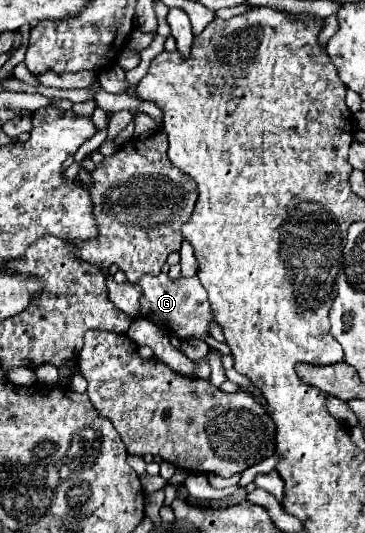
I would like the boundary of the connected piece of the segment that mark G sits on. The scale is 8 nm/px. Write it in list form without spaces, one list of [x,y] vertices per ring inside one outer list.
[[[160,272],[158,276],[146,274],[136,284],[142,286],[140,310],[138,310],[140,318],[154,322],[158,328],[164,328],[168,334],[176,334],[176,338],[180,340],[188,340],[190,336],[206,340],[206,336],[210,336],[210,324],[216,320],[210,302],[206,298],[206,290],[200,284],[198,276],[180,276],[172,280],[168,274]]]

